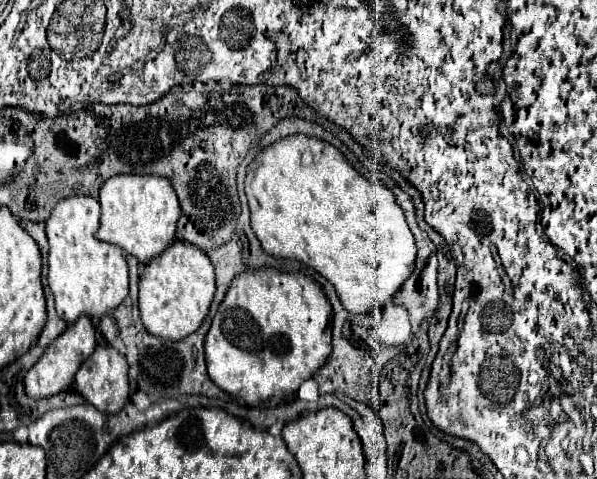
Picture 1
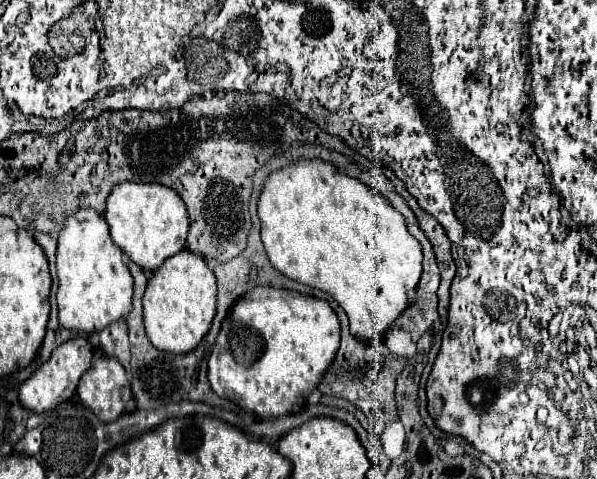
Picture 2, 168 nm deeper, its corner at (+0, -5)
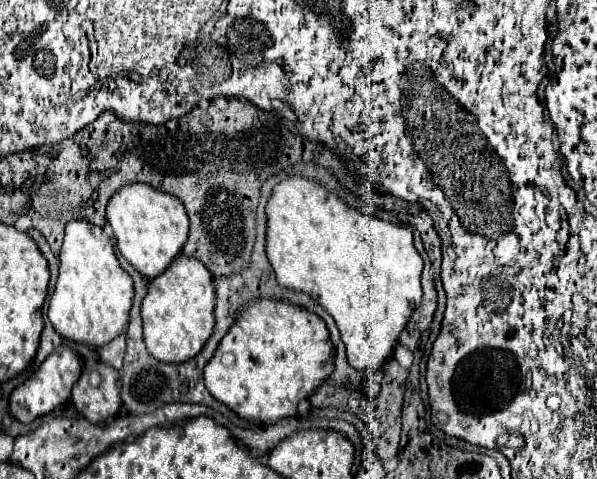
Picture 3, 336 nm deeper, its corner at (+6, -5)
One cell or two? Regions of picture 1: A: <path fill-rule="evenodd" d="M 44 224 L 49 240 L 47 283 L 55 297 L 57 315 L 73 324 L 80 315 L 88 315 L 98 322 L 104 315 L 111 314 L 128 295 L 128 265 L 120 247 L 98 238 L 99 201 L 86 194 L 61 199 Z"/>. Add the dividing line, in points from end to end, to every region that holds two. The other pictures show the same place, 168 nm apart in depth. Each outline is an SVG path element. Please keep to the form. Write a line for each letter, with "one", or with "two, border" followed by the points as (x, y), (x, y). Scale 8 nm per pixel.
A: one

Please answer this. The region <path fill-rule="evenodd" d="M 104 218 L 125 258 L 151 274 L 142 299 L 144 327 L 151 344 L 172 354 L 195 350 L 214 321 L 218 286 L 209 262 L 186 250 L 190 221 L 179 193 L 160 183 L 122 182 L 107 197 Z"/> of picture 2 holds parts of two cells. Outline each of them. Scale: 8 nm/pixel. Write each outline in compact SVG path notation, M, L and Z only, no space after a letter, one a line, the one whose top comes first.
M127 181L117 184L106 200L104 218L109 223L113 242L121 248L125 258L131 259L143 271L154 272L167 258L186 249L190 221L187 205L177 191L160 183Z
M189 250L167 258L149 276L143 295L144 327L149 341L157 350L172 354L188 354L209 333L216 315L218 286L208 261Z

